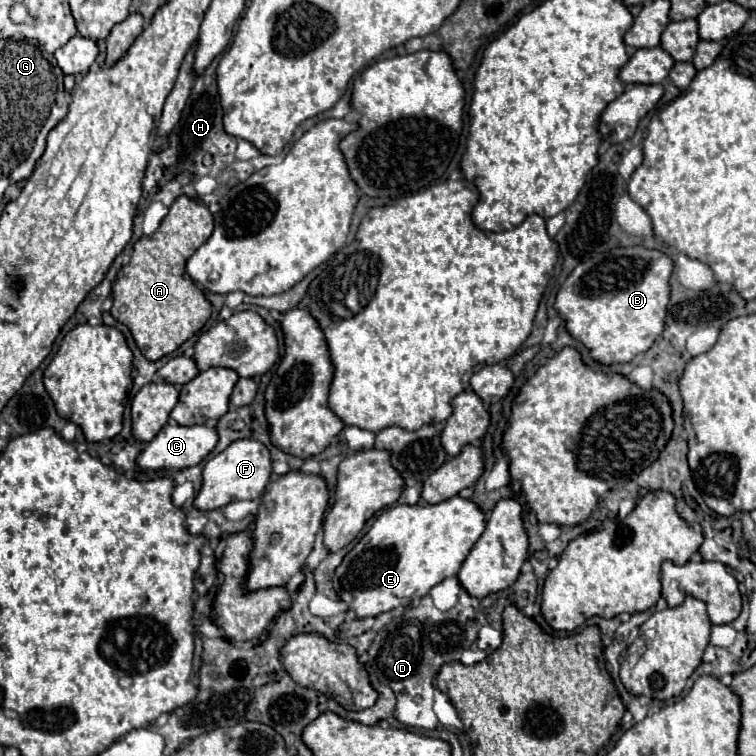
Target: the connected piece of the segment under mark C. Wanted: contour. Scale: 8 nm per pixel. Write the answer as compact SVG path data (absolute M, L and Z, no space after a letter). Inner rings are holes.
M168 422L166 426L162 426L162 430L154 436L152 442L148 442L142 452L136 458L136 464L142 470L170 470L170 468L190 468L200 464L216 446L218 442L218 434L214 428L200 424L200 426L178 426L174 422Z

